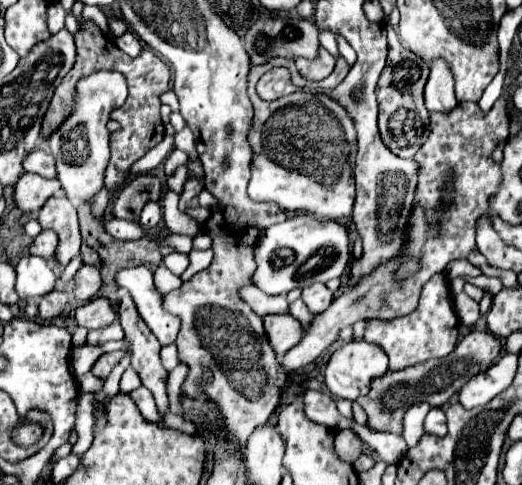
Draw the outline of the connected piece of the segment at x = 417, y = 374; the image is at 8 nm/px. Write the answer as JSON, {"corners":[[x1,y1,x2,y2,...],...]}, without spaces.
{"corners":[[472,330,470,334,466,334,462,338,462,342,454,348,452,354,448,354,446,358,434,358,434,360,426,360,422,364,398,370,398,372,388,372,384,378,376,378,372,382,372,388,366,396,358,398,358,404,364,408,368,420,366,426,372,430,380,430,380,432,394,432,394,434,402,434,402,418,404,412,420,402,428,402,434,408,444,406,468,380,470,376,486,370,490,364,496,362,496,358,500,356,500,340,490,334,490,332,478,332]]}

